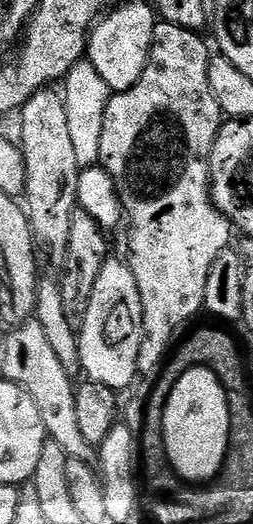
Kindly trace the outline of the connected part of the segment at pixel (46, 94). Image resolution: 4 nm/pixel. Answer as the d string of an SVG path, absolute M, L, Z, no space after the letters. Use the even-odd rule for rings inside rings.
M51 87L40 89L19 109L18 143L26 162L26 186L22 200L26 205L32 235L41 249L48 248L49 258L60 266L68 253L70 218L78 206L76 195L82 169L74 155L64 97L59 91L52 91L56 90Z

